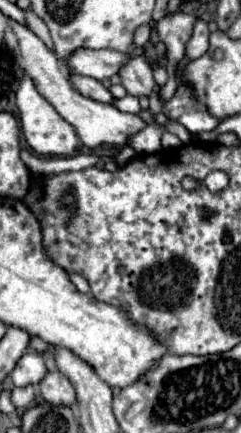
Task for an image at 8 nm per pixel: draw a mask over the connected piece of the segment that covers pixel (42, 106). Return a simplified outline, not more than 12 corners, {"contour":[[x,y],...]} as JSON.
{"contour":[[28,76],[16,104],[24,138],[38,154],[70,156],[76,130]]}

